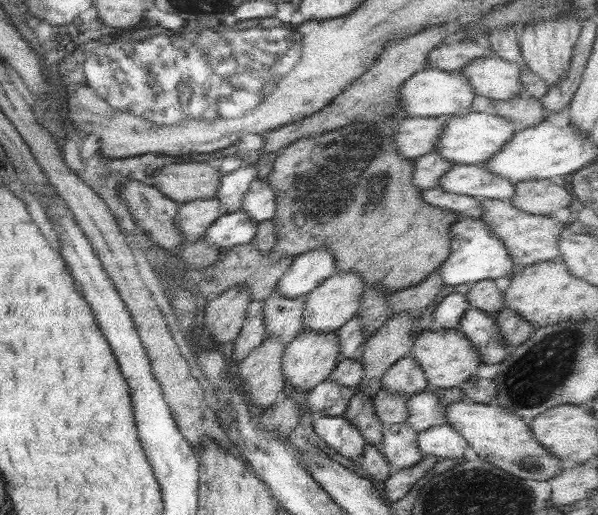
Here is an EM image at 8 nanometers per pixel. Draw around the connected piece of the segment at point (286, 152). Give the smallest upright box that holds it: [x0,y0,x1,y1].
[263,25,457,296]

